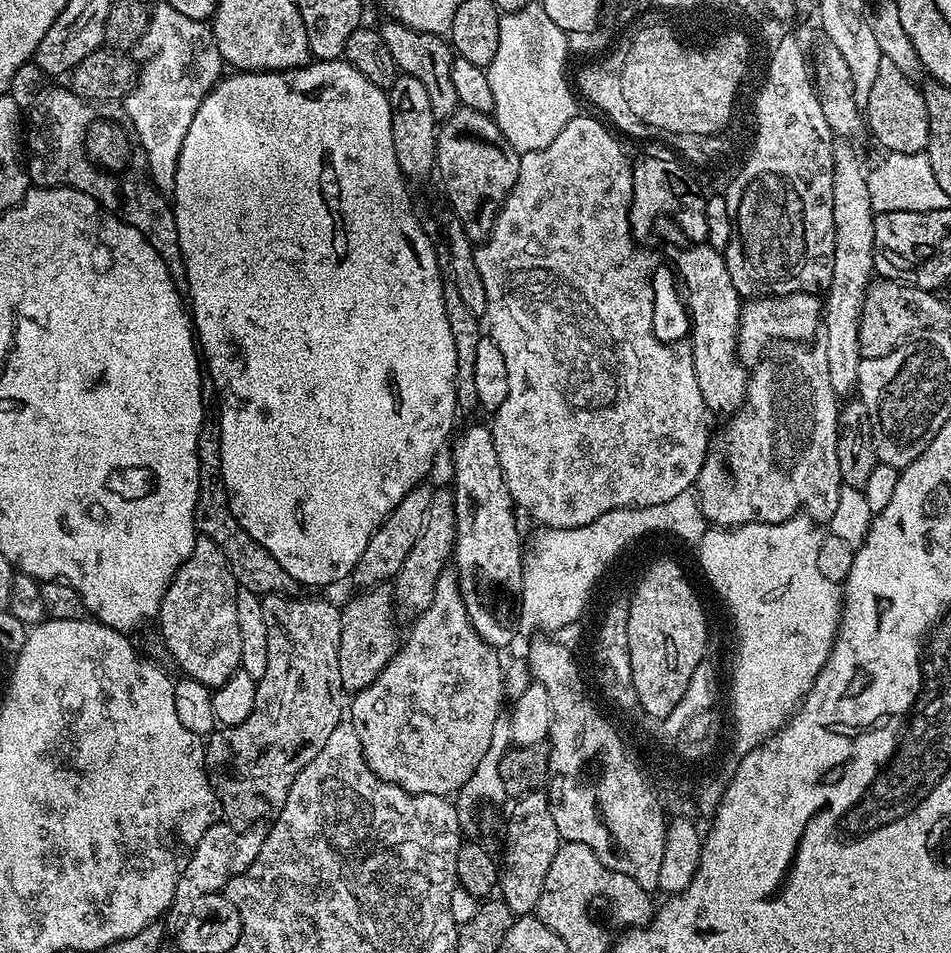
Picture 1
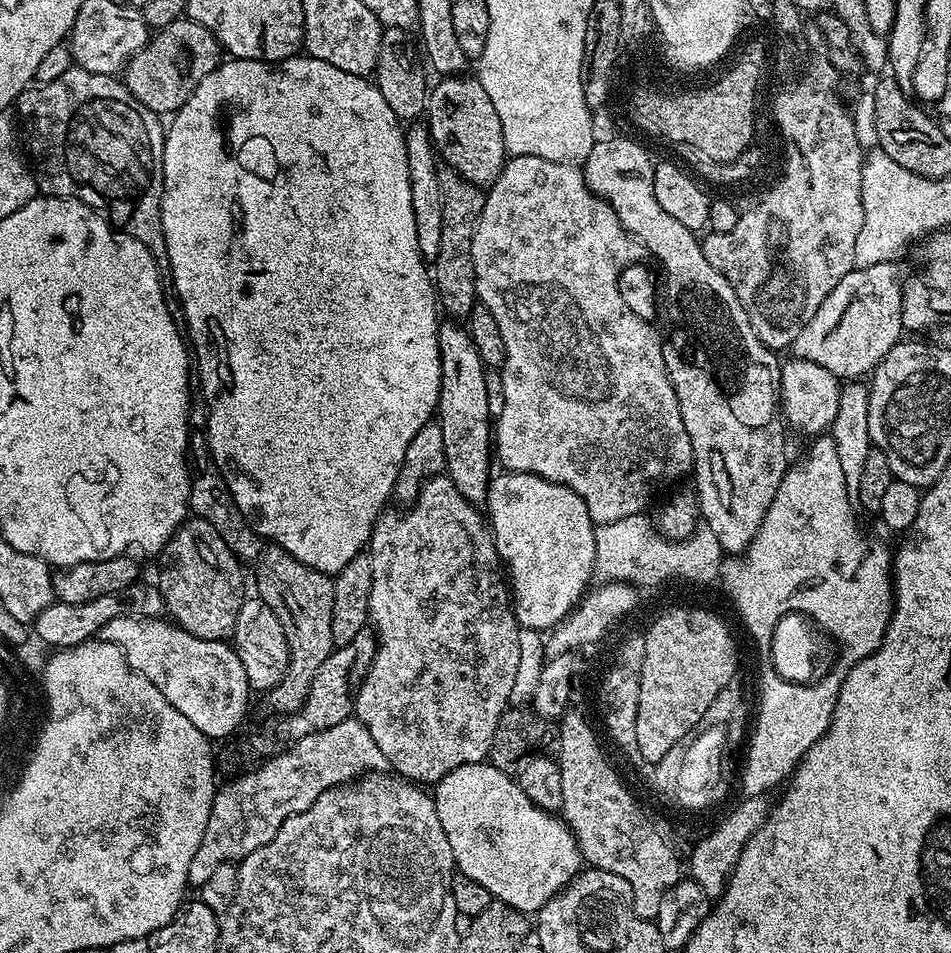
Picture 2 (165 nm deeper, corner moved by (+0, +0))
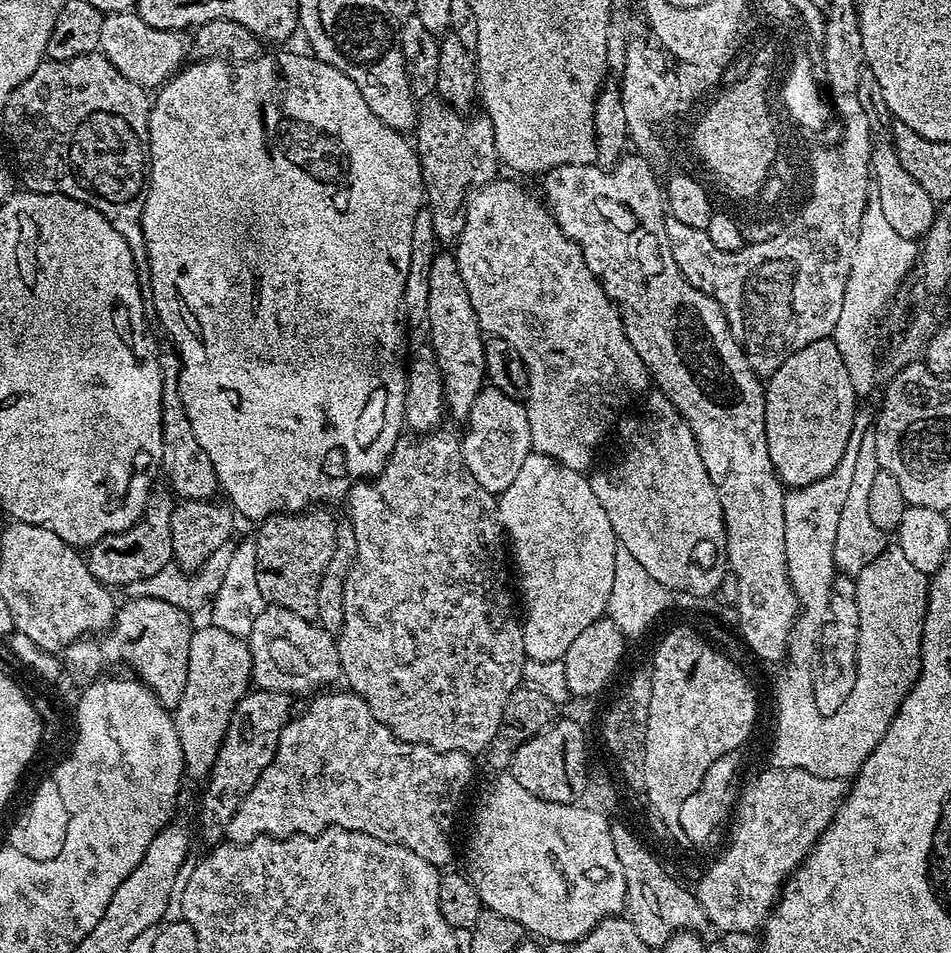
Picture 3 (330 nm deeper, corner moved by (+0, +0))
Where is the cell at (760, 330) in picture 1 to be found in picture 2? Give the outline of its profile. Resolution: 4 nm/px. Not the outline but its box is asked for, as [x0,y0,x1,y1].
[791,262,905,382]

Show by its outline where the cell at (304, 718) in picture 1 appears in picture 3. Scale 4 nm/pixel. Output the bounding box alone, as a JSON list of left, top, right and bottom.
[254,510,338,621]

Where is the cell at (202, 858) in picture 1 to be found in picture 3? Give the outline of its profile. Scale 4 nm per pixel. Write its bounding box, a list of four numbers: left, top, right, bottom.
[227,691,473,865]

